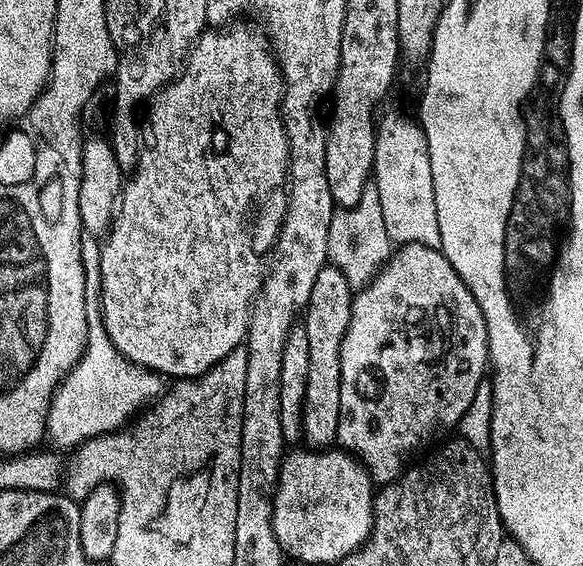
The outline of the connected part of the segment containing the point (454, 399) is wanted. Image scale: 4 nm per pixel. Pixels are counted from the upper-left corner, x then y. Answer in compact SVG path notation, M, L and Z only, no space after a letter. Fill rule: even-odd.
M403 245L395 248L372 283L357 290L352 319L340 345L340 427L337 444L355 456L370 473L371 481L395 481L414 457L441 429L453 430L468 411L476 387L488 373L488 327L480 303L456 275L441 248Z

